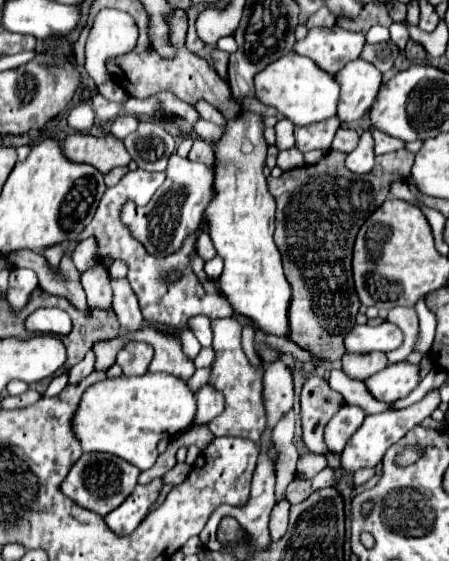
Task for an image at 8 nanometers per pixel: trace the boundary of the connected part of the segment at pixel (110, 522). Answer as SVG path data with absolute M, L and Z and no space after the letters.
M154 479L150 485L136 485L136 491L116 511L112 511L112 515L104 517L110 531L114 531L116 535L130 535L148 515L148 509L156 501L160 489L160 479Z

